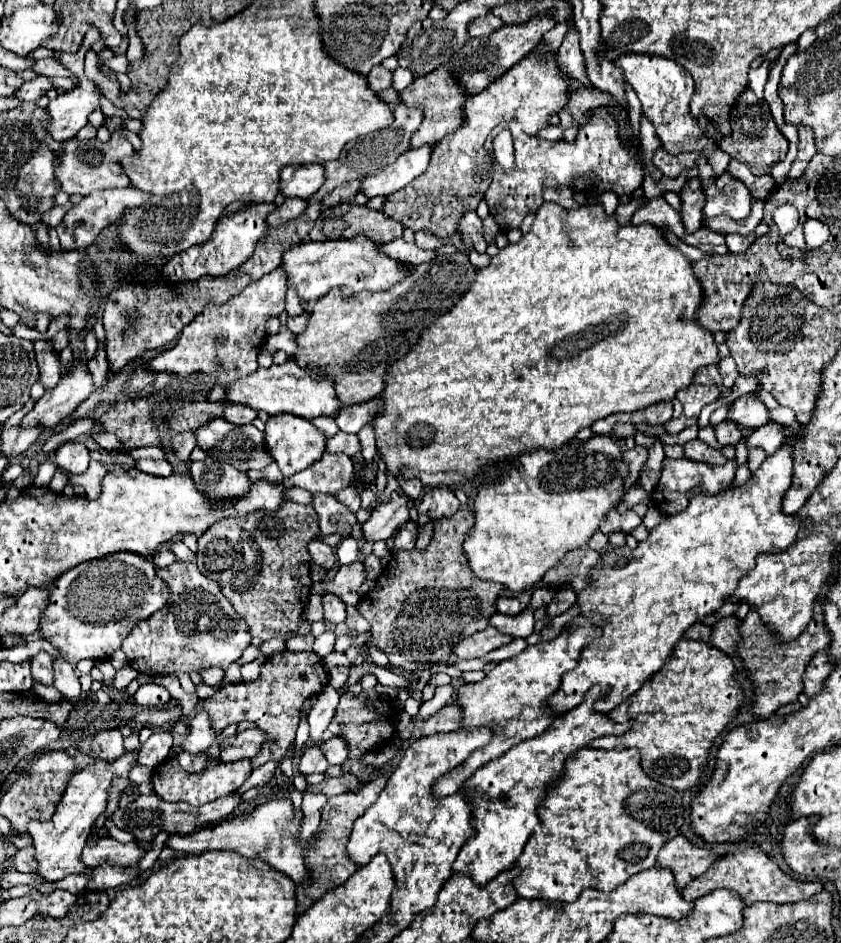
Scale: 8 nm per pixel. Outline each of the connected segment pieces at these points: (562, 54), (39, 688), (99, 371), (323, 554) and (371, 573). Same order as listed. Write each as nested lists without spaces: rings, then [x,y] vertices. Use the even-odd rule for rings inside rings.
[[[576,29],[568,31],[568,35],[564,37],[560,51],[558,51],[558,63],[562,67],[562,71],[570,73],[572,79],[578,79],[584,85],[590,85],[590,81],[586,79],[586,69],[584,69],[584,59],[582,59],[582,51],[578,47],[578,33]]]
[[[34,681],[34,685],[32,685],[32,691],[40,697],[40,699],[46,699],[48,703],[54,703],[54,701],[58,701],[58,699],[62,699],[62,695],[54,689],[54,687],[50,687],[50,685],[44,685],[44,683],[38,683],[38,681]]]
[[[99,343],[96,356],[88,361],[88,369],[92,373],[94,387],[101,387],[108,370],[108,362],[104,347]]]
[[[310,541],[308,551],[316,565],[320,565],[324,571],[330,571],[336,565],[336,555],[332,547],[328,547],[324,541]]]
[[[372,552],[364,560],[368,580],[376,580],[382,573],[382,566],[379,558]]]

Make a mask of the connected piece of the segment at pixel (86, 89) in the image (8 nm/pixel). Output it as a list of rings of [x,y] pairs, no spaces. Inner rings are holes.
[[[90,26],[78,55],[70,54],[67,56],[67,53],[57,51],[53,56],[79,78],[78,87],[76,87],[76,89],[72,89],[72,91],[68,91],[68,93],[64,93],[64,95],[58,95],[58,97],[52,99],[50,105],[48,105],[48,111],[50,111],[50,117],[52,117],[52,121],[50,121],[50,133],[52,133],[54,139],[58,139],[58,141],[66,141],[66,139],[76,137],[76,133],[86,125],[88,115],[100,107],[100,99],[104,97],[104,95],[102,95],[102,89],[100,89],[94,81],[90,81],[84,74],[85,54],[94,42],[100,40],[101,37],[97,28]]]

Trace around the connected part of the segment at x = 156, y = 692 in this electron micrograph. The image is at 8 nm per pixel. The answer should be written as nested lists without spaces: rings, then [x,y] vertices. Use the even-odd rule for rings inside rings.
[[[148,683],[148,685],[140,685],[136,695],[134,695],[134,703],[144,707],[144,709],[152,709],[152,707],[162,707],[170,701],[170,693],[156,685],[156,683]]]

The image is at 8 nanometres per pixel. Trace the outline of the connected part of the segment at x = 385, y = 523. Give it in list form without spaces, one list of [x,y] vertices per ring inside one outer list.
[[[394,491],[390,495],[388,503],[382,503],[372,517],[362,525],[362,533],[368,541],[378,541],[378,539],[390,539],[394,535],[394,531],[404,525],[406,521],[410,521],[410,509],[408,503],[412,501],[412,497],[408,497],[406,493],[398,493]]]

